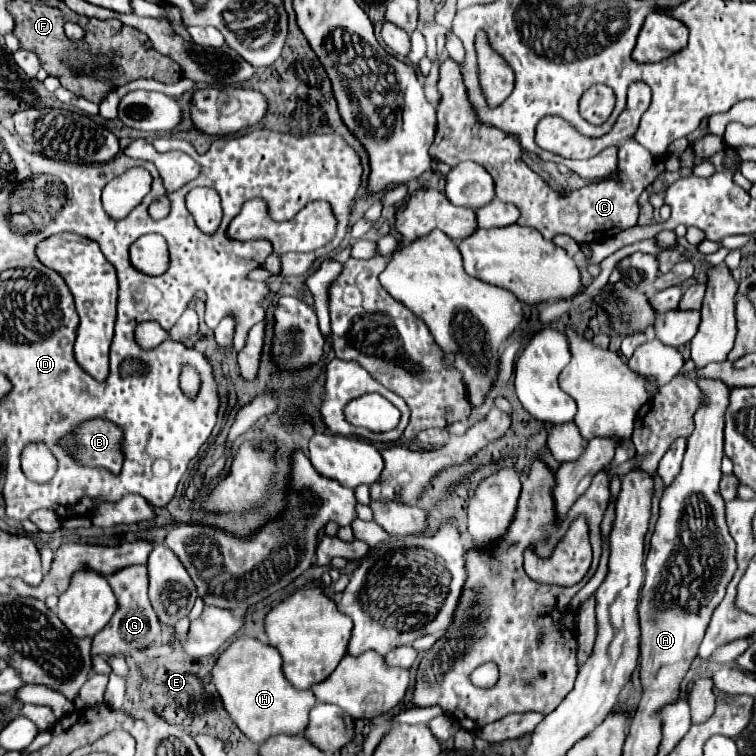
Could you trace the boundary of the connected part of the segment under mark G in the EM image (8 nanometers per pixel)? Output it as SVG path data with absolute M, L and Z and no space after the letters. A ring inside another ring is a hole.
M146 565L126 567L108 577L108 583L118 599L118 609L112 615L110 623L92 639L92 653L98 655L126 655L134 649L150 645L160 635L160 621L154 615L148 599L148 571Z

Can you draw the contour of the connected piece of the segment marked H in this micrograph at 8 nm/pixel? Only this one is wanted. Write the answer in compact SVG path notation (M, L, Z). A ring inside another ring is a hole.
M244 635L234 639L216 659L216 665L212 667L212 683L216 685L232 723L258 745L272 735L302 733L308 723L308 711L316 705L312 691L298 691L286 681L282 673L282 657L272 645Z

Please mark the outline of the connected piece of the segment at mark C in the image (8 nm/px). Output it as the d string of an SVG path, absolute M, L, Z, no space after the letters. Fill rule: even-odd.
M449 58L439 69L438 88L441 92L440 103L436 107L438 131L430 147L430 155L450 167L462 161L474 161L482 165L494 179L494 191L500 201L514 203L520 209L520 225L534 227L544 239L554 239L556 235L570 235L578 245L588 245L594 241L610 239L624 229L638 223L638 197L640 193L660 175L662 165L654 161L650 151L646 151L634 139L634 131L640 123L642 113L650 105L650 87L642 81L628 87L628 105L618 117L614 129L608 133L610 145L618 147L618 175L615 179L604 179L590 183L570 195L560 195L552 191L536 173L532 173L522 161L523 149L516 136L486 123L478 123L474 109L466 94L459 65Z

